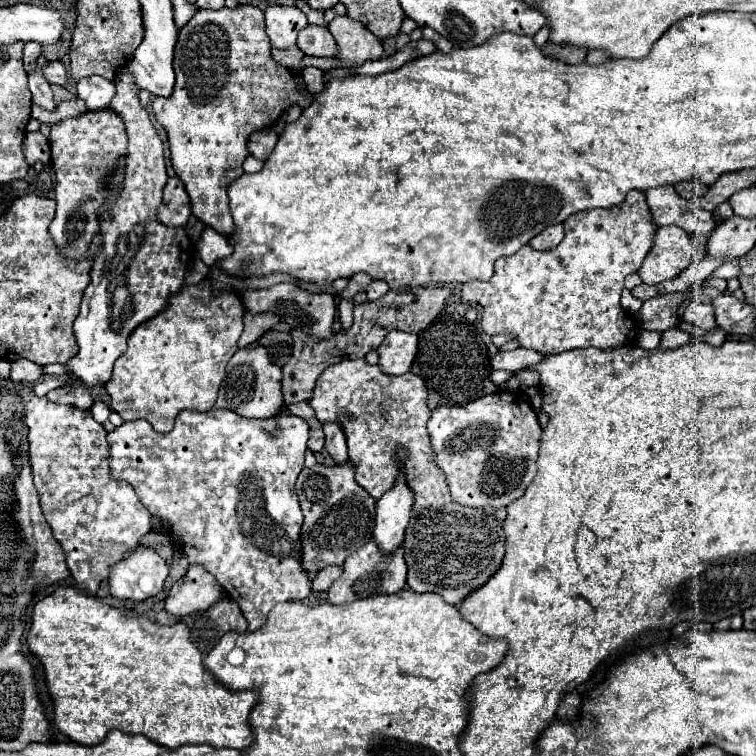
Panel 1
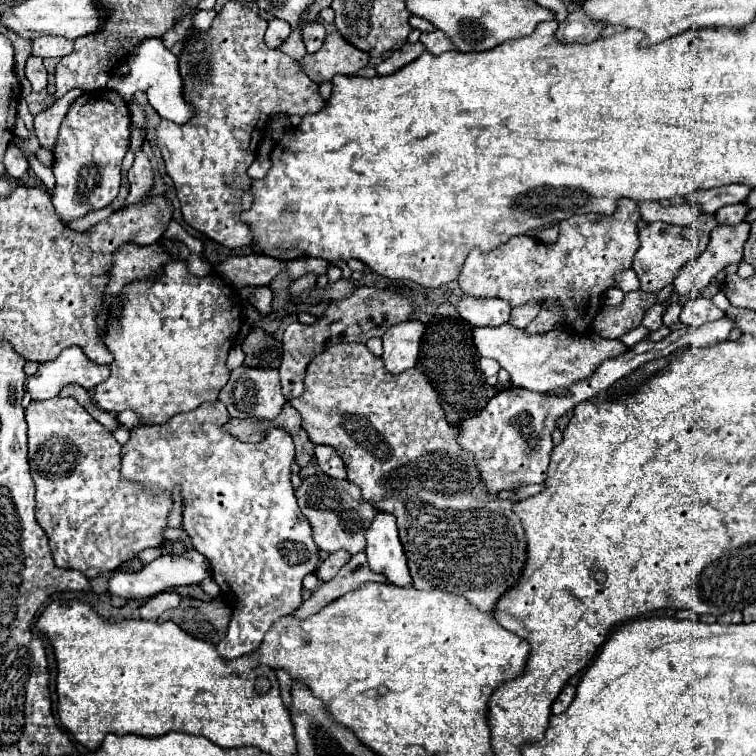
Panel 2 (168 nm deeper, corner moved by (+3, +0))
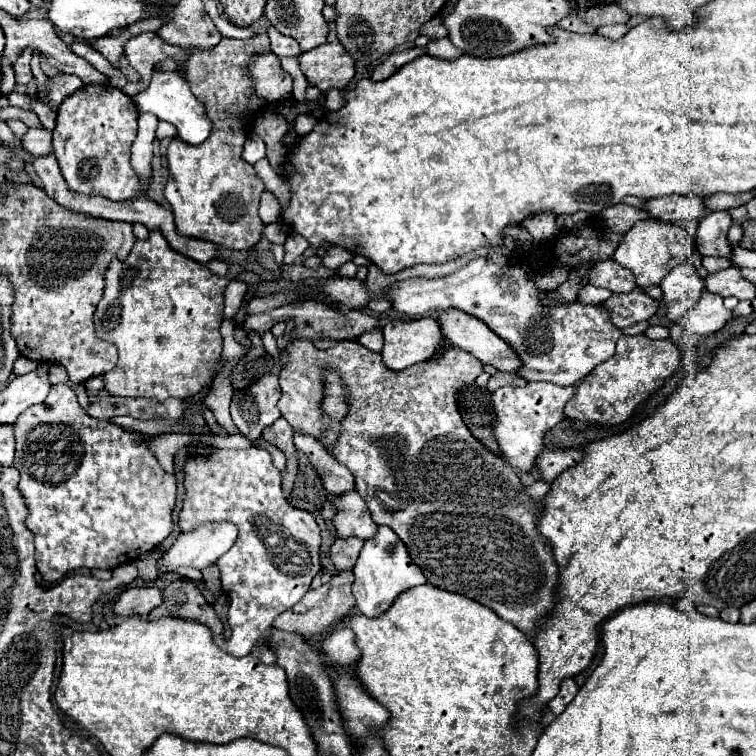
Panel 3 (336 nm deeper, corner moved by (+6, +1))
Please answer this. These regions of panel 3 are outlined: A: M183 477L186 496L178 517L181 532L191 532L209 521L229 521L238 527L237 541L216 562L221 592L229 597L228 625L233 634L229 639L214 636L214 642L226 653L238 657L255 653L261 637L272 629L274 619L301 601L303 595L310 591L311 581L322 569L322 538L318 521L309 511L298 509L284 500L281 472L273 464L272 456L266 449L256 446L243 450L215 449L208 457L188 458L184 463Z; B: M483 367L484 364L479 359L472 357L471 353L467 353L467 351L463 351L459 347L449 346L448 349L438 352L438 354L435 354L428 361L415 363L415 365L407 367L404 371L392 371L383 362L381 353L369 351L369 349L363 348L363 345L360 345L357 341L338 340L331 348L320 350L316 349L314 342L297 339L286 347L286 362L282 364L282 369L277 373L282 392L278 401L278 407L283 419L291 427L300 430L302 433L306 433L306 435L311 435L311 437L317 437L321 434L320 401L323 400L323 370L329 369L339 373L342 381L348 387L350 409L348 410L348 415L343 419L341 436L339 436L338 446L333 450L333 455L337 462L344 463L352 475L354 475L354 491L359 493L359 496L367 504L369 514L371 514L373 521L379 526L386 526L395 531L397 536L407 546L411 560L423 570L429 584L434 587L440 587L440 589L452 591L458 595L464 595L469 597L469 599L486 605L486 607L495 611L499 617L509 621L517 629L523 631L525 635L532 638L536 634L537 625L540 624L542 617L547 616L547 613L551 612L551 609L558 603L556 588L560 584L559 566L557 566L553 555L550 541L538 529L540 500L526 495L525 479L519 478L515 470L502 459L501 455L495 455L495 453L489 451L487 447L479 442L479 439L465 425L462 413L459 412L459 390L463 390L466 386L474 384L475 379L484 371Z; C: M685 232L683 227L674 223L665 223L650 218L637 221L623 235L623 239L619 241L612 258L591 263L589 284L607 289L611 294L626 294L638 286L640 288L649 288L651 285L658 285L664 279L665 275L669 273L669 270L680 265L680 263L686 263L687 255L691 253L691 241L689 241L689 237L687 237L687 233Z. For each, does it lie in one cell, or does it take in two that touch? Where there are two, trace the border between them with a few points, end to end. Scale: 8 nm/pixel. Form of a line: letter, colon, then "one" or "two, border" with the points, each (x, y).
A: one
B: one
C: two, border (612, 258), (623, 264), (632, 273), (637, 286)

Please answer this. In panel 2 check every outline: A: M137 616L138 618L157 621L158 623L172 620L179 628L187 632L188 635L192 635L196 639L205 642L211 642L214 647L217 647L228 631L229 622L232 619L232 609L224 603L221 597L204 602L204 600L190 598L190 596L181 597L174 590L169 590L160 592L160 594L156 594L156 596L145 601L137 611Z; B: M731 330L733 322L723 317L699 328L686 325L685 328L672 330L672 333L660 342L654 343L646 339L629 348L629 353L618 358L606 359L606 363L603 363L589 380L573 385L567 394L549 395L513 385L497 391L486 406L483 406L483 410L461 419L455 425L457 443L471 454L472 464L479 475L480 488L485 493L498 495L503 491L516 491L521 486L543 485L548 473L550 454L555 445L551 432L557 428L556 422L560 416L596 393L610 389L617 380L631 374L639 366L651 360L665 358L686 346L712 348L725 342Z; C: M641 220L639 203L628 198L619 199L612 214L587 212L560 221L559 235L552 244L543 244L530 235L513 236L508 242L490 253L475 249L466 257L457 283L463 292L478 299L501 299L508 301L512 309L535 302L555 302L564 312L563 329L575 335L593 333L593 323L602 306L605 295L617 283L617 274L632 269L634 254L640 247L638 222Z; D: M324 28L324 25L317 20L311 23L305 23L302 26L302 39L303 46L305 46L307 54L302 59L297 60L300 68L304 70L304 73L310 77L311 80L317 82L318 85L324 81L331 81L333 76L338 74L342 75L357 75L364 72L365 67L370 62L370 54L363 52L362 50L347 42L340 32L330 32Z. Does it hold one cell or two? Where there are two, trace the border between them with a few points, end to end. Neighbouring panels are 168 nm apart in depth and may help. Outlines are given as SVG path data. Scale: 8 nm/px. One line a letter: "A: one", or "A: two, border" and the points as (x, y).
A: two, border (181, 597), (180, 604), (176, 608), (162, 613), (157, 620)
B: one
C: one
D: two, border (327, 34), (318, 49), (307, 53)

